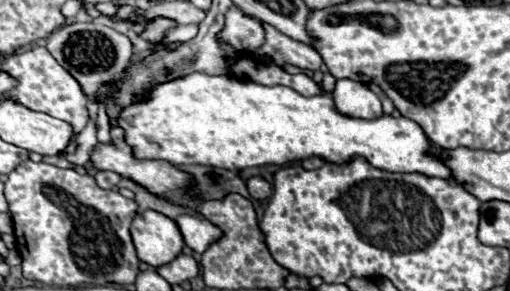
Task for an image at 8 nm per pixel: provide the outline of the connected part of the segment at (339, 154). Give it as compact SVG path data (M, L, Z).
M188 74L184 78L158 84L150 92L148 100L136 98L134 104L120 112L118 124L126 132L126 142L132 146L136 158L162 158L170 164L198 164L210 168L224 168L240 172L250 166L266 164L288 164L318 156L332 164L348 164L352 158L364 158L374 168L386 172L418 172L424 176L436 176L442 180L452 180L450 168L440 158L442 148L434 146L424 130L404 116L380 116L376 120L350 118L336 110L332 96L312 96L304 98L286 86L262 86L248 78L236 76L208 76L208 74Z

